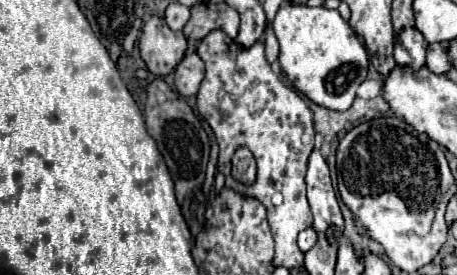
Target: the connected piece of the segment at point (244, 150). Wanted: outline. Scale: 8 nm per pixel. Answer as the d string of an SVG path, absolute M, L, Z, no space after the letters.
M241 146L235 150L235 154L231 158L231 176L241 184L255 184L257 166L255 166L255 158L247 146Z

